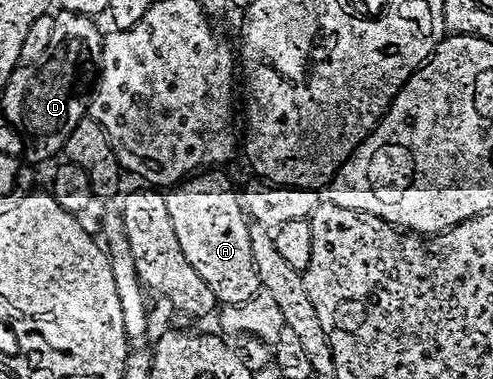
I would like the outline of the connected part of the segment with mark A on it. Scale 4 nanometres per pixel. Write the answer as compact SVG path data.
M201 170L196 174L172 185L164 193L167 204L168 217L171 218L172 229L179 238L180 249L183 250L187 262L207 285L215 298L222 305L247 302L261 288L261 282L256 274L255 261L251 254L251 243L248 234L250 221L245 211L239 206L237 192L229 185L229 180L221 170Z

